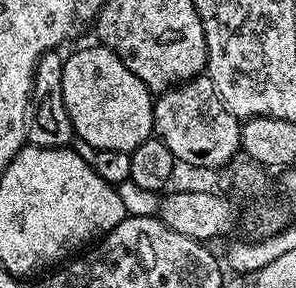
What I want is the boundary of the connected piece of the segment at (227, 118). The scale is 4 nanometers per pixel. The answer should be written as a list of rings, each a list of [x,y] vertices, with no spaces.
[[[207,75],[193,77],[181,85],[165,90],[153,103],[153,132],[171,151],[174,162],[194,165],[197,169],[217,169],[228,166],[238,156],[241,147],[242,122],[223,103]]]

